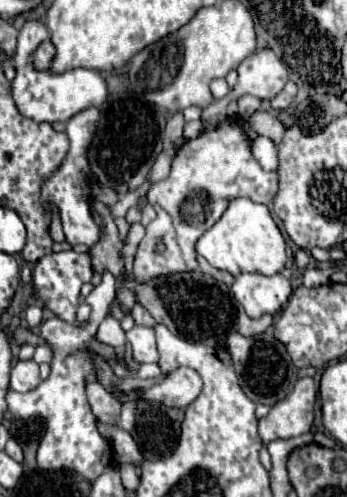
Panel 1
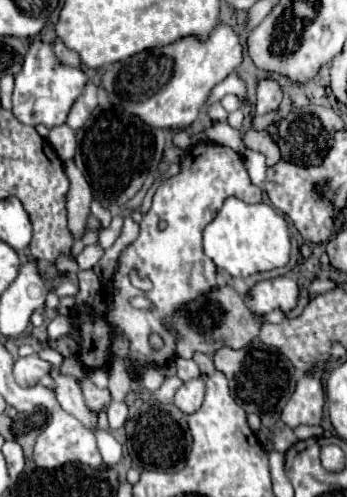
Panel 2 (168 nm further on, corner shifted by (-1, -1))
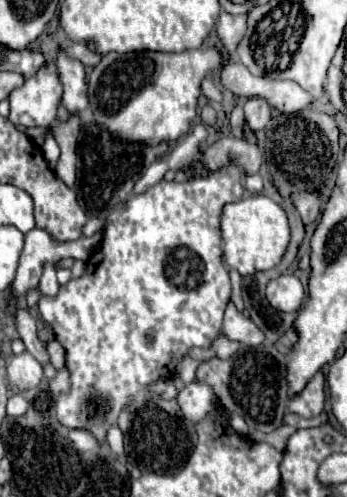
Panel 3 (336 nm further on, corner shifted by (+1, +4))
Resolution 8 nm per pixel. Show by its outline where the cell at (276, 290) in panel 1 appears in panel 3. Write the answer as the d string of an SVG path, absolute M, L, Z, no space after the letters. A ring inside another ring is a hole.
M282 274L282 276L268 282L266 300L276 310L294 312L304 302L304 288L294 274Z

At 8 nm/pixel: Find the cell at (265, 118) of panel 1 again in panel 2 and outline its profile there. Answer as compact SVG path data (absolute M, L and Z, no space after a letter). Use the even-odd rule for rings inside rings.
M246 131L242 135L242 143L252 149L252 151L258 151L266 157L266 165L272 167L280 161L280 149L278 145L270 139L270 135L266 131Z

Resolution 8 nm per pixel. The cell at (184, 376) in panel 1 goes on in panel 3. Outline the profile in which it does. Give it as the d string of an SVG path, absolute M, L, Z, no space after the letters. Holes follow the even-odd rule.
M192 382L192 384L184 386L178 392L176 400L178 400L178 406L180 406L182 414L186 418L190 418L192 422L202 420L214 408L212 388L202 384L202 382Z

